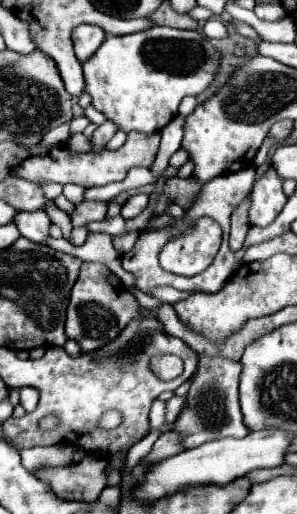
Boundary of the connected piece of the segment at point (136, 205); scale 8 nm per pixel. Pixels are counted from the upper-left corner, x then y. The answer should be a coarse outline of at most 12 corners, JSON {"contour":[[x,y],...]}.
{"contour":[[145,193],[133,197],[121,207],[123,219],[133,219],[147,207]]}

